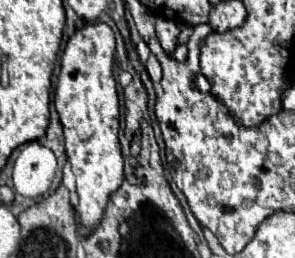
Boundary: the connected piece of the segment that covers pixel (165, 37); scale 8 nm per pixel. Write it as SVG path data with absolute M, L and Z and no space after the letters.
M166 18L156 19L156 36L162 44L162 48L166 52L174 52L174 46L176 46L176 36L178 36L180 29L178 28L177 23L172 22L172 20L166 20Z

